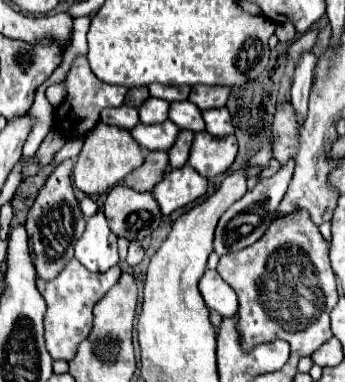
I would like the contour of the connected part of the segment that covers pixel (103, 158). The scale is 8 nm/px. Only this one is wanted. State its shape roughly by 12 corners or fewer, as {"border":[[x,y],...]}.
{"border":[[98,122],[72,170],[106,194],[144,162],[130,130]]}

